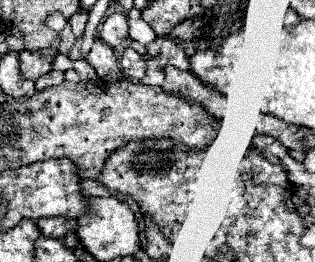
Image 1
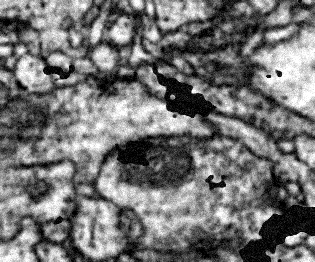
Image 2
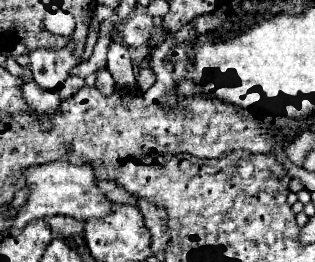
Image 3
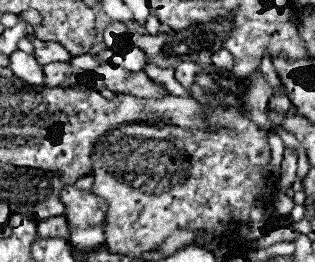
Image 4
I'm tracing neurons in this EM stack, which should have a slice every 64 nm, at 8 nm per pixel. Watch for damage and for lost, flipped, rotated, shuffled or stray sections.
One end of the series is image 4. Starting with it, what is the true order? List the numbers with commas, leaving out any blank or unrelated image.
4, 2, 1, 3

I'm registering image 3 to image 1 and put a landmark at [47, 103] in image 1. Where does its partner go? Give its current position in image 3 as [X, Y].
[68, 106]

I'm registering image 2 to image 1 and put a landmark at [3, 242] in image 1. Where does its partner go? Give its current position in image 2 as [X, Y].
[9, 246]

